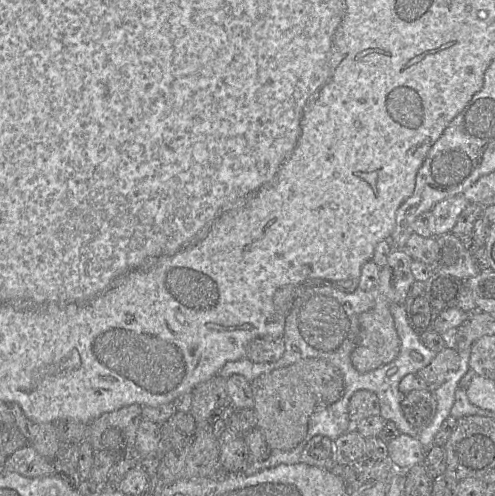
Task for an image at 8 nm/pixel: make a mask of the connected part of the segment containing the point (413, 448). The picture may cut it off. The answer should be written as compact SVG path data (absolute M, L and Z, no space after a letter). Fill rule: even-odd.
M400 434L387 443L388 460L401 471L423 464L428 447L424 447L416 437Z

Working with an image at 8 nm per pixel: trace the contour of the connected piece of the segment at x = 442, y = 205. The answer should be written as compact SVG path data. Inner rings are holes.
M463 193L457 194L438 202L429 211L431 234L429 237L438 237L451 232L462 211L470 204Z

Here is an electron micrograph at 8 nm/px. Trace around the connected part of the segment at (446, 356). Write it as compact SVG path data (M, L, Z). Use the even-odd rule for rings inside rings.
M445 346L427 366L406 375L399 383L399 390L403 393L411 390L435 391L459 366L460 356L457 350Z

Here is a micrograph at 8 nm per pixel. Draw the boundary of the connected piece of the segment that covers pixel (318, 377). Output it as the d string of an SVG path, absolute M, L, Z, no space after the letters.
M304 359L292 365L272 370L251 381L256 413L256 427L262 432L269 448L291 450L305 440L308 422L317 409L323 409L338 401L344 392L341 372L324 359Z

